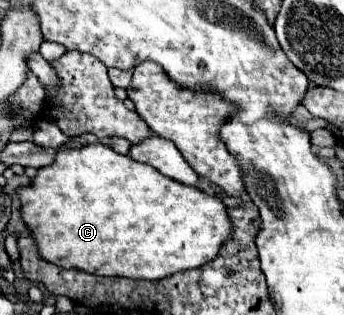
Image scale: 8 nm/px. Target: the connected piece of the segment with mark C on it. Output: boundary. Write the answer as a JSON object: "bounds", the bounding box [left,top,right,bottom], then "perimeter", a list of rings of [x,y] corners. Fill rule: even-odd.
{"bounds":[17,142,233,280],"perimeter":[[[101,142],[87,144],[87,146],[75,148],[75,150],[59,150],[57,160],[53,164],[49,164],[49,168],[37,170],[37,176],[33,178],[33,182],[29,186],[19,188],[17,194],[19,194],[19,200],[21,200],[21,218],[27,224],[27,228],[31,230],[31,236],[35,238],[39,256],[43,260],[49,260],[51,264],[61,266],[61,268],[85,270],[85,272],[97,274],[97,276],[123,276],[123,278],[135,278],[135,280],[137,278],[161,280],[161,278],[167,278],[167,276],[183,272],[183,270],[193,270],[193,268],[199,268],[199,266],[211,262],[219,254],[219,248],[223,246],[223,242],[233,232],[227,210],[225,210],[223,202],[217,196],[209,196],[209,194],[205,194],[205,192],[201,192],[201,190],[197,190],[193,186],[185,186],[185,184],[179,184],[175,180],[167,180],[153,166],[145,166],[141,162],[131,160],[129,156],[117,154],[115,150],[111,150],[109,146],[105,146]]]}

